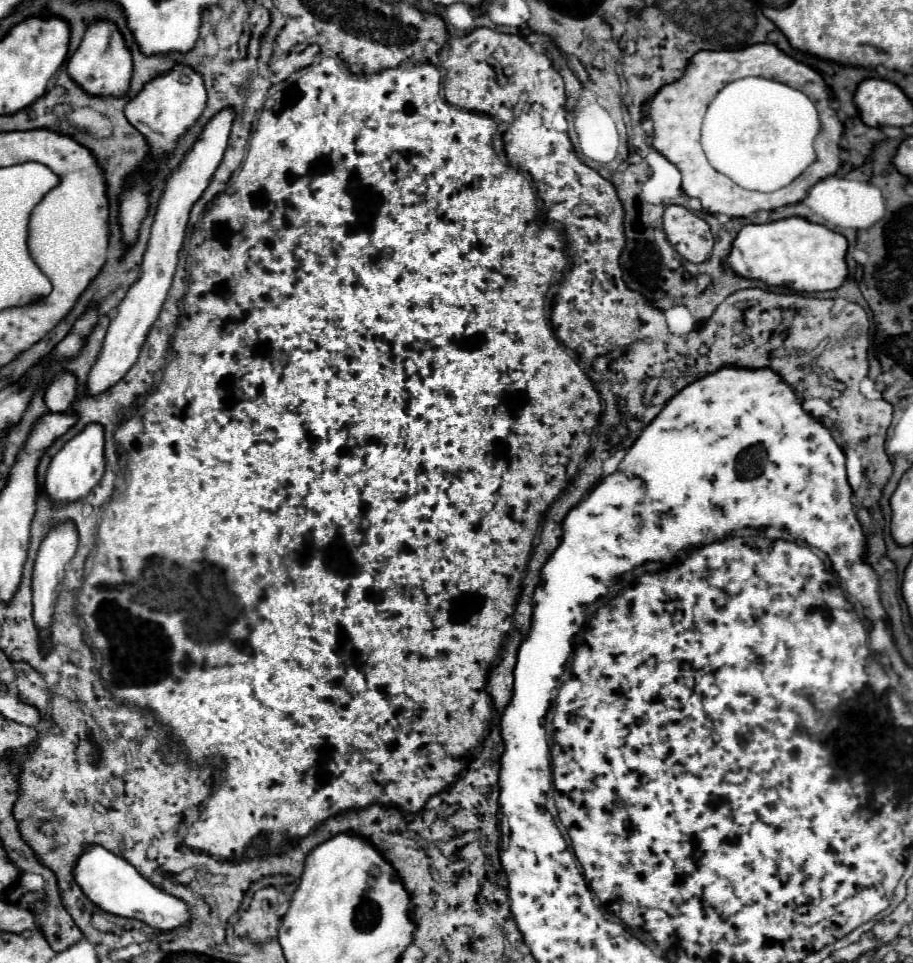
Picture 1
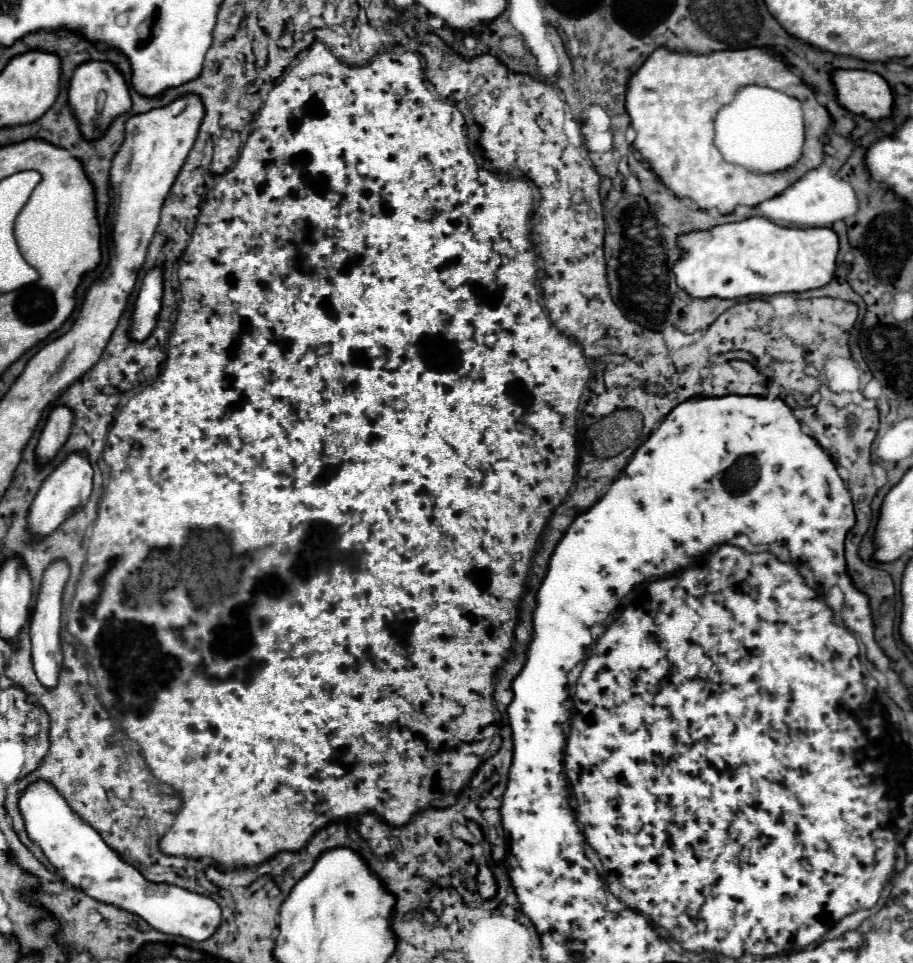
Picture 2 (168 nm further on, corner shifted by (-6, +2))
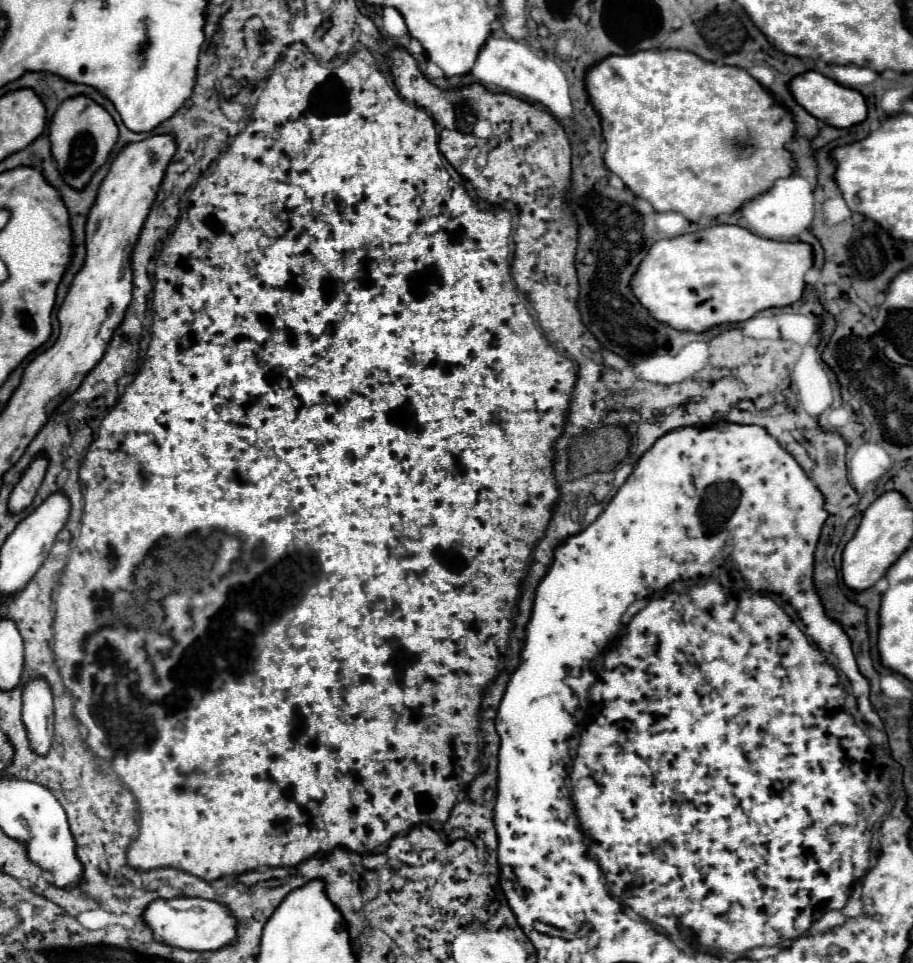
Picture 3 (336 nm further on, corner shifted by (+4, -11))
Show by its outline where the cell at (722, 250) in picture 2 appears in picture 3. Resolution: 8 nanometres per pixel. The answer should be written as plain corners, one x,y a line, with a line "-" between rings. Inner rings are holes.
713,225
695,233
685,233
673,239
661,239
655,249
649,249
649,261
641,261
633,273
629,287
649,315
677,331
705,333
723,323
739,323
769,307
787,307
803,297
805,273
813,265
813,253
807,243
775,241
757,237
739,225

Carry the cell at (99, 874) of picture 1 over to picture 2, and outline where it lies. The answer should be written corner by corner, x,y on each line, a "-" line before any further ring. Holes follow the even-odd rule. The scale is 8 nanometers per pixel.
37,782
29,786
19,800
19,808
29,838
41,846
59,876
87,896
137,914
159,932
195,942
207,940
221,924
221,908
217,902
179,886
149,882
133,864
125,862
89,824
83,822
51,784

